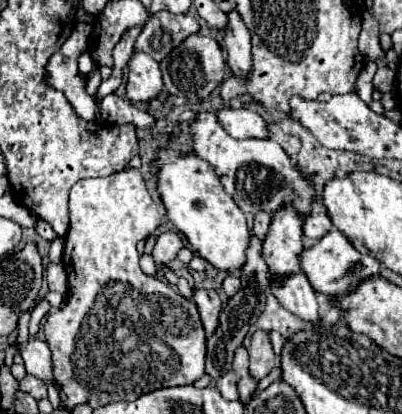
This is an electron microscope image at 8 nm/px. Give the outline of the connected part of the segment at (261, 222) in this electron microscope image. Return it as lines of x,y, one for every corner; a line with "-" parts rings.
258,212
256,218
254,218
254,234
264,240
266,234
268,234
268,228
270,228
270,222
272,222
272,216
266,214
266,212

